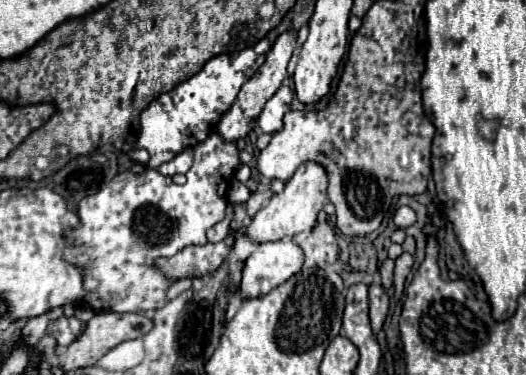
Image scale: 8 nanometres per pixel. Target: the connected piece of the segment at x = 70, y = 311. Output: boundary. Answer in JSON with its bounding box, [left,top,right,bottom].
[21,304,75,346]

